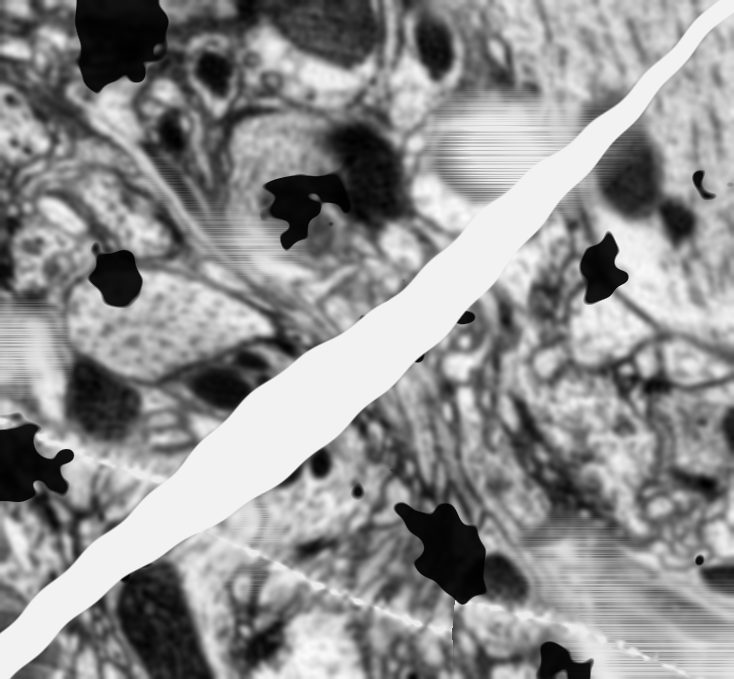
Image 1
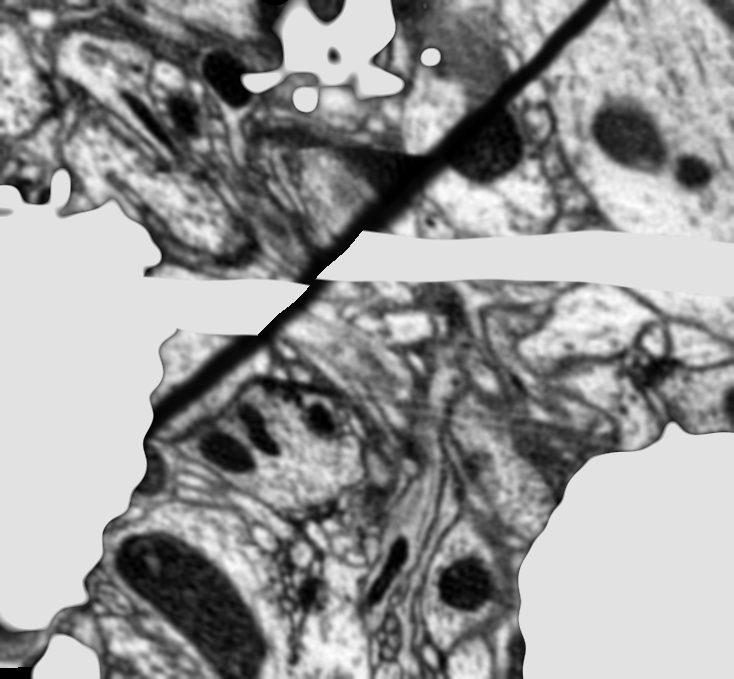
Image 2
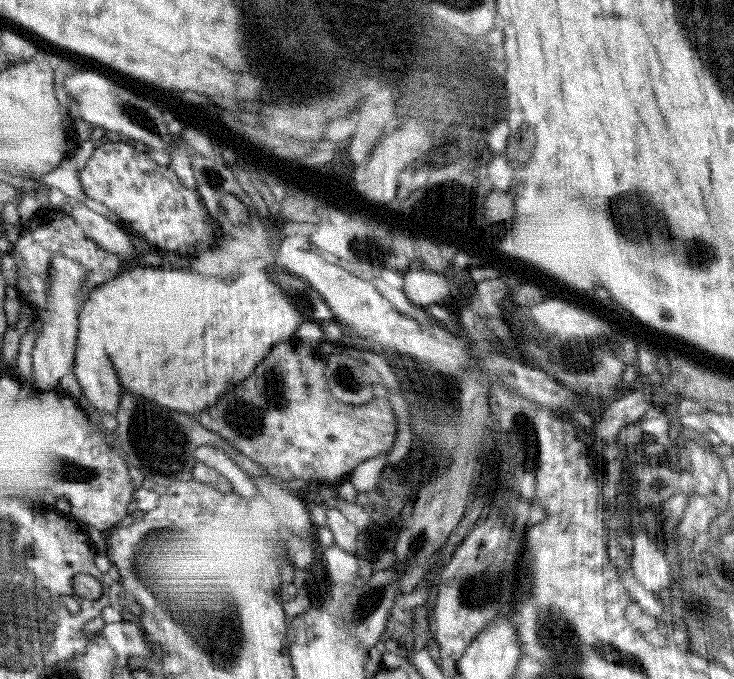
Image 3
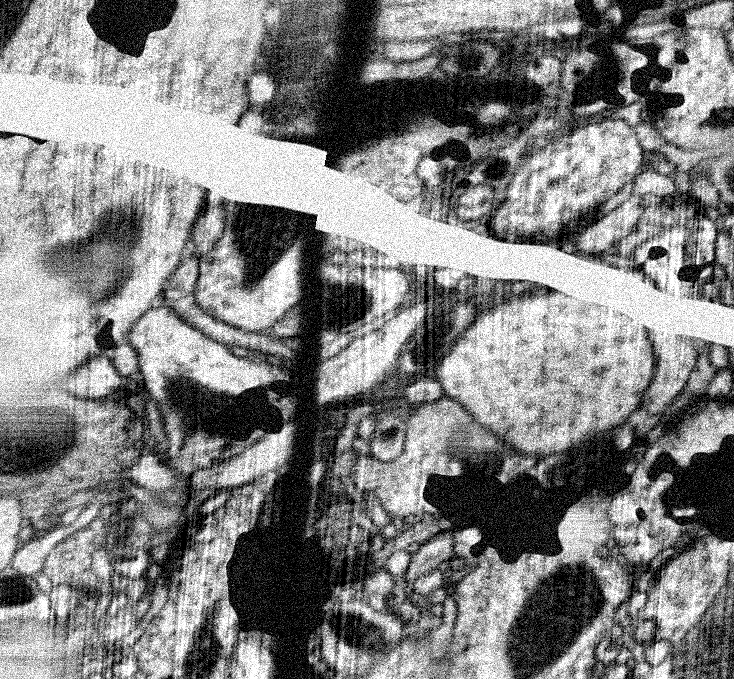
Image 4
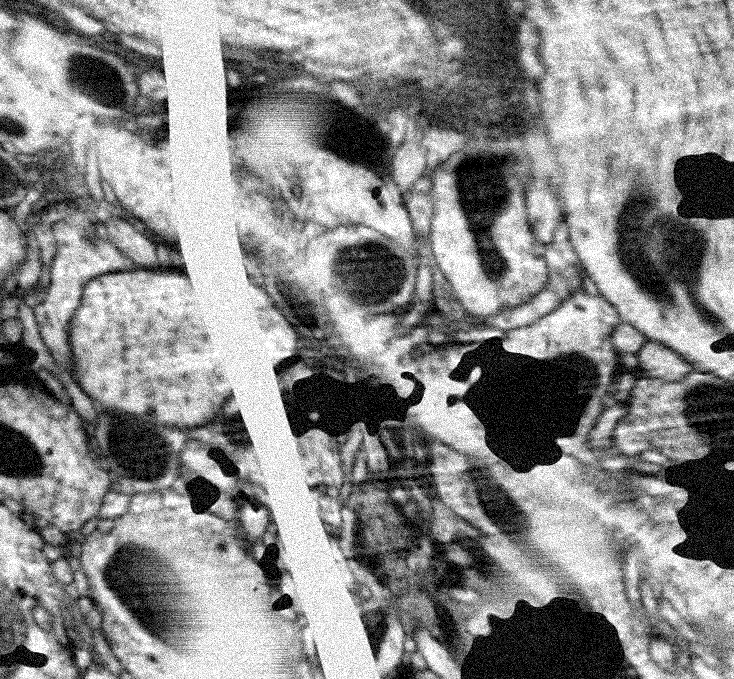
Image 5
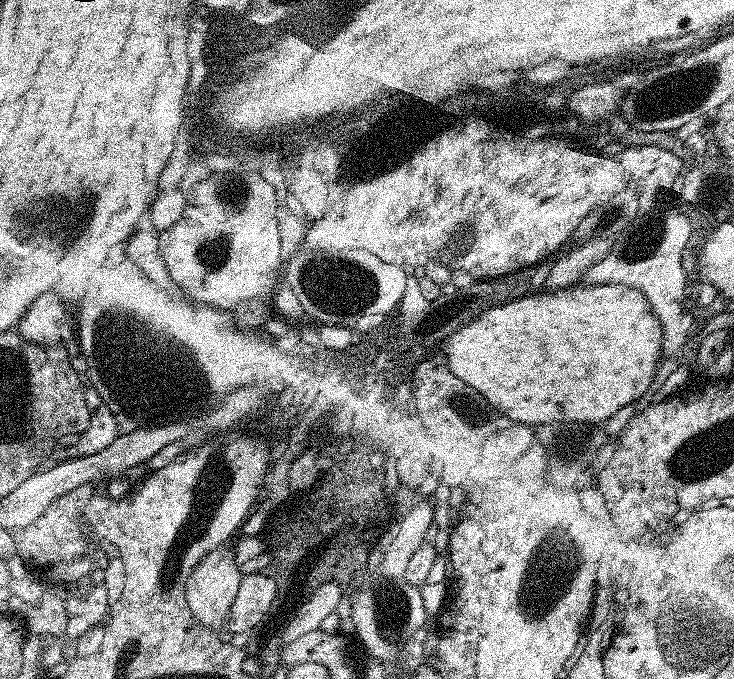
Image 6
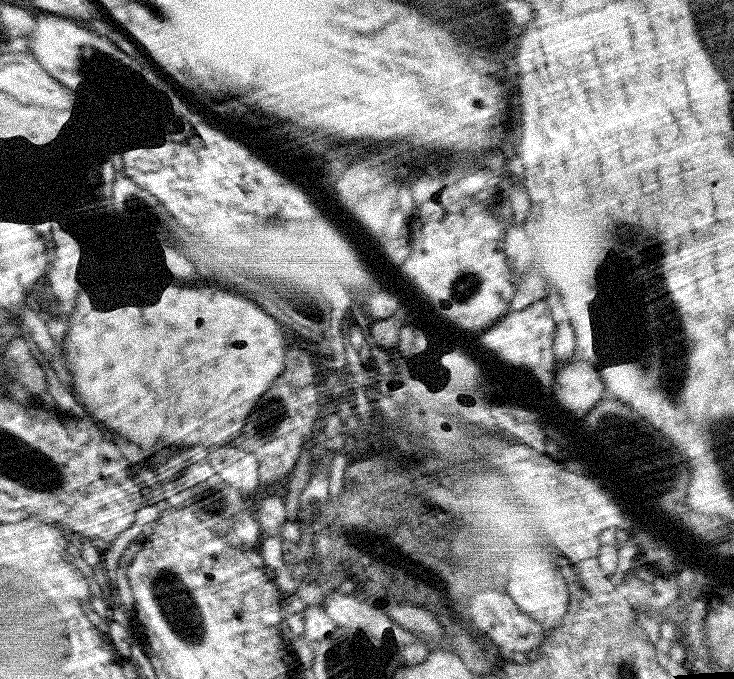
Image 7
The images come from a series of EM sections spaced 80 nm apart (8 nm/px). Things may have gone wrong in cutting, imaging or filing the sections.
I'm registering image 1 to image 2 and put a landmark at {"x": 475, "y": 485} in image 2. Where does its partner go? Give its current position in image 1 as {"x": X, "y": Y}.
{"x": 490, "y": 500}

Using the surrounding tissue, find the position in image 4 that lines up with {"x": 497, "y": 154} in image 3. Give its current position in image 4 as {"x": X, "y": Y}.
{"x": 259, "y": 102}

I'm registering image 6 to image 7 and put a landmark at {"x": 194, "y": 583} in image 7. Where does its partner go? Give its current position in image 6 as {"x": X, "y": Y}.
{"x": 533, "y": 544}

